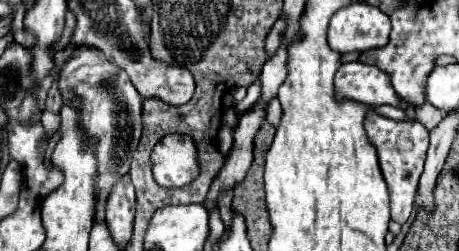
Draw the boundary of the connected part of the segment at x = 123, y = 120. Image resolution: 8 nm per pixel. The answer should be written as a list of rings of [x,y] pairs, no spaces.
[[[76,48],[60,68],[58,88],[64,98],[68,90],[80,98],[80,124],[84,126],[84,134],[92,134],[100,142],[98,146],[98,170],[100,178],[96,178],[96,186],[100,186],[98,204],[94,222],[104,222],[104,202],[108,200],[108,190],[112,190],[112,182],[120,178],[120,174],[128,174],[132,154],[142,134],[142,96],[132,86],[128,74],[120,70],[116,64],[110,64],[104,54],[96,48]]]

